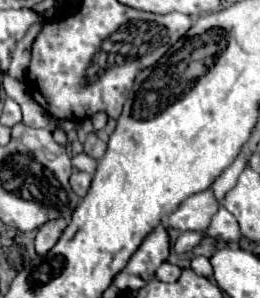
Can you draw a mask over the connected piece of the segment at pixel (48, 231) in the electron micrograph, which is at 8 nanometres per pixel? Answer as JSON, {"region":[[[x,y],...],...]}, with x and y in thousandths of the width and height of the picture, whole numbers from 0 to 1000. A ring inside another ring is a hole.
{"region":[[[223,732],[223,738],[177,745],[162,765],[146,765],[146,785],[138,785],[138,846],[154,859],[169,859],[223,812],[223,799],[238,792],[254,758],[262,758],[262,745],[246,732]]]}

